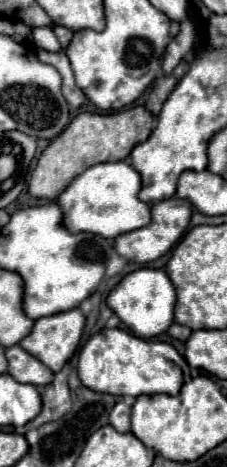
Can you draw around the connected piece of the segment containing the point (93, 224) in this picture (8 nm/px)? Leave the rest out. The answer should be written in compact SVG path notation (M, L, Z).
M106 162L96 164L76 176L56 202L64 210L64 224L70 232L92 232L104 238L116 238L150 224L150 204L138 198L140 188L140 174L130 162Z

